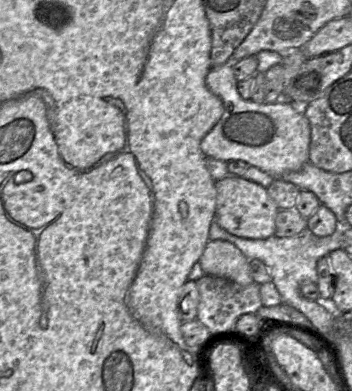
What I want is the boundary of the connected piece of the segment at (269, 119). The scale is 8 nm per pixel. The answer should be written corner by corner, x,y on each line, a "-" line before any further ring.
235,58
219,66
213,66
206,76
206,85
224,103
224,113
216,125
203,137
200,147
206,157
223,161
243,160
275,178
300,170
309,162
311,125
303,112
303,106
289,100
257,103
245,99
238,90
238,80
233,72

